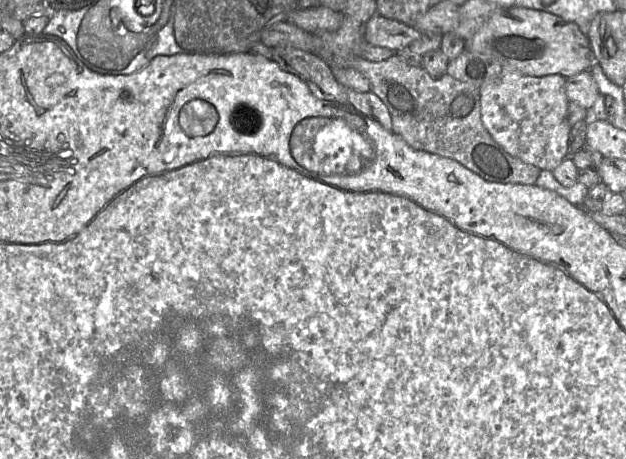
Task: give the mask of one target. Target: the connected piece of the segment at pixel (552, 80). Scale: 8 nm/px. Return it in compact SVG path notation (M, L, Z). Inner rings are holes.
M502 67L501 77L495 82L485 83L479 87L480 103L481 103L481 118L484 127L488 130L492 138L510 155L519 158L525 163L534 165L541 170L553 171L559 166L564 159L569 157L569 136L572 127L568 123L567 110L569 107L569 99L566 94L566 78L561 75L550 75L543 77L532 77L523 75L517 71L505 71Z

